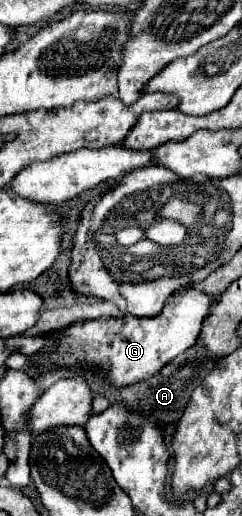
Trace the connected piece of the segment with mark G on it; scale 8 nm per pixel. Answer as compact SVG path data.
M186 286L174 292L166 300L162 312L152 318L138 318L128 314L122 318L76 322L68 326L60 338L54 336L54 348L44 354L50 358L52 364L58 364L60 368L70 368L74 374L76 372L84 374L80 370L80 360L96 364L108 374L106 378L110 386L122 388L126 384L134 384L154 376L156 372L162 370L164 364L168 364L172 358L176 358L192 344L196 344L202 328L202 320L210 314L214 302L216 298Z

